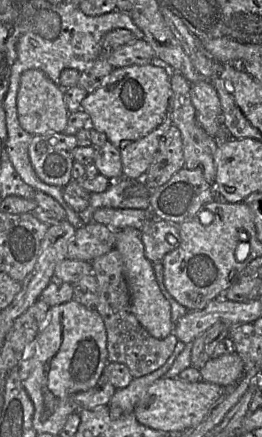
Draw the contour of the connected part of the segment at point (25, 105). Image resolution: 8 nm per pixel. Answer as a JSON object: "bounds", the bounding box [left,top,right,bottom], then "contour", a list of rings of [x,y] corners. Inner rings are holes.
{"bounds":[17,69,69,136],"contour":[[[29,69],[22,73],[17,94],[17,113],[21,127],[32,136],[63,133],[69,111],[64,102],[64,89],[56,85],[43,71]]]}

